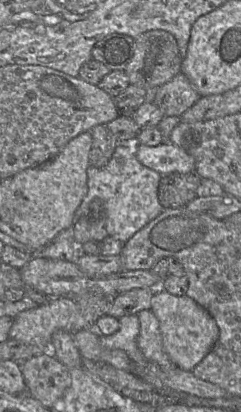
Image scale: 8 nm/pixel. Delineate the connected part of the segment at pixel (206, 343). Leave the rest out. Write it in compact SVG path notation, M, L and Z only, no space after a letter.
M163 289L155 290L151 310L159 321L162 343L171 362L192 371L211 351L219 337L219 327L210 313L189 296L176 296Z

